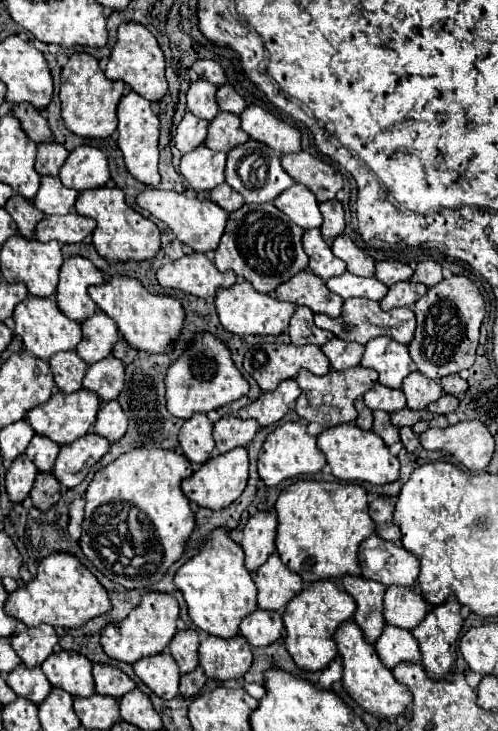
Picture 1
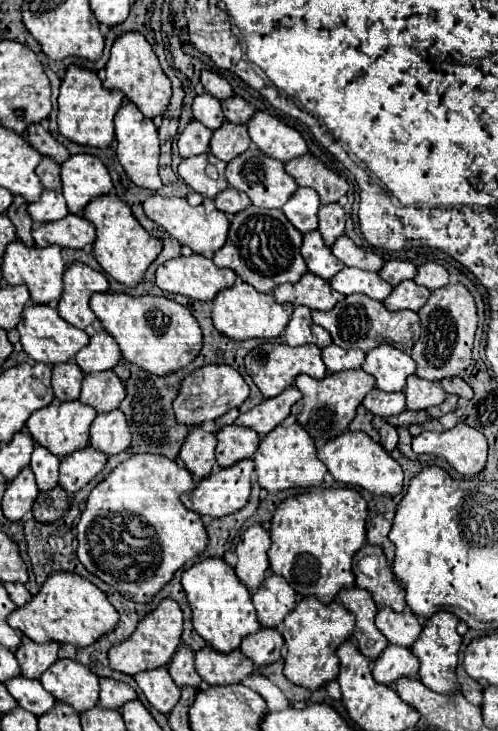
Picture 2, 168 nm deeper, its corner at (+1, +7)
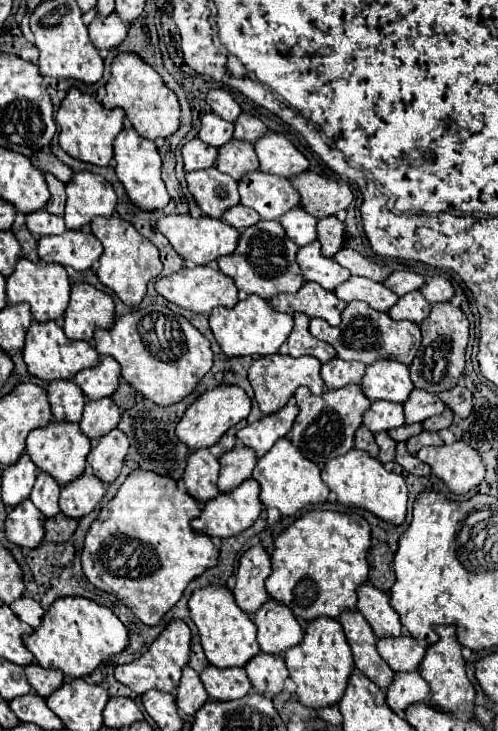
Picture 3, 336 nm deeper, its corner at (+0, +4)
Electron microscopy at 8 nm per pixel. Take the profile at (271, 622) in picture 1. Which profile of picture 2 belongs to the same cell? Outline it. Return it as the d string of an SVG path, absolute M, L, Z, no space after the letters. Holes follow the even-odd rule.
M260 628L260 632L244 638L240 650L254 662L254 666L268 666L268 664L274 664L282 658L282 654L280 654L282 644L284 644L284 638L280 636L280 632L276 632L274 628Z

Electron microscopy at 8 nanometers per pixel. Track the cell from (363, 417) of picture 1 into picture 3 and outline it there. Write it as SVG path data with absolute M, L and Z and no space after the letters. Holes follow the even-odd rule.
M361 425L361 427L357 429L357 433L355 433L355 447L367 451L367 453L373 455L373 457L377 457L377 451L379 451L379 447L377 447L377 443L375 443L375 439L373 439L373 433L371 433L365 425Z

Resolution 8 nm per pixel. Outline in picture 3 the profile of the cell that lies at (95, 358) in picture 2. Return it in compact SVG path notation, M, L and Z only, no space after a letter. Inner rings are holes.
M101 357L95 367L83 369L75 375L75 383L89 399L101 399L113 395L119 385L121 367L113 357Z

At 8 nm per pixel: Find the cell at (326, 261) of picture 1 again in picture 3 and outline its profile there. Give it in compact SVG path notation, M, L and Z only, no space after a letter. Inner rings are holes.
M313 241L305 247L301 247L297 253L297 263L299 263L301 273L307 281L315 281L329 291L333 291L339 283L343 283L351 275L335 259L321 255L319 241Z

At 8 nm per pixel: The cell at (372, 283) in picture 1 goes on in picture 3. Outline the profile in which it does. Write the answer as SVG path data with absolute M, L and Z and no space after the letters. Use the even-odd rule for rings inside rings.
M349 277L345 283L341 283L335 289L335 295L339 299L343 299L345 303L355 301L355 299L365 301L377 311L389 311L393 307L393 303L397 303L397 299L399 299L383 283L377 283L377 281L371 281L365 277Z

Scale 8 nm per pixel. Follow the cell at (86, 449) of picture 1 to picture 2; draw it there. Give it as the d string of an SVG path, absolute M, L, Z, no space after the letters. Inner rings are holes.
M86 446L84 450L68 456L68 460L60 462L60 486L72 496L82 490L96 474L100 474L104 464L106 456Z

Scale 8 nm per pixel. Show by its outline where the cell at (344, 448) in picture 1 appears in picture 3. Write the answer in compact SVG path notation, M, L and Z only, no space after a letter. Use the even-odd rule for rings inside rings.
M351 449L349 453L327 461L321 477L327 483L327 487L337 495L339 503L347 507L365 507L367 511L375 513L379 519L393 523L393 525L401 525L405 521L407 483L403 475L387 471L385 465L379 459L371 457L369 453L361 449Z

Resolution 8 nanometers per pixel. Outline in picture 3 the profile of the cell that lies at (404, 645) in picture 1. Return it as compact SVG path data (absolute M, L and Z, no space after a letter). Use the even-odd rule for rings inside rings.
M399 671L387 687L387 705L393 711L403 713L405 707L417 701L429 699L429 685L419 675L419 671Z

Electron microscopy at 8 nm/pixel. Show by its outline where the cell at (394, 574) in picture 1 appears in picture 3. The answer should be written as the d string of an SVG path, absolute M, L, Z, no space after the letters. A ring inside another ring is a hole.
M367 581L357 587L357 597L357 609L371 623L377 637L401 635L399 613L389 605L389 595L385 591L377 589L375 585L371 585L371 581Z

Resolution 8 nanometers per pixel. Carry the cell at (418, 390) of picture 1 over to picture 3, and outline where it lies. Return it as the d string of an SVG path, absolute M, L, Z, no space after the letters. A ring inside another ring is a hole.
M413 389L409 399L403 403L405 407L405 421L407 423L423 423L425 419L443 413L445 403L433 393L429 391L421 391L421 389Z

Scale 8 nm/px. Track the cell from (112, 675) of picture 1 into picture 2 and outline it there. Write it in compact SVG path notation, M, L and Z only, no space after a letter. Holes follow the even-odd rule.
M100 678L100 706L108 710L120 710L122 704L136 700L134 688L112 678Z

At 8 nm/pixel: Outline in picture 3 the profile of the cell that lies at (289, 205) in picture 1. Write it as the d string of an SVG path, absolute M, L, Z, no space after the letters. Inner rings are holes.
M301 205L293 207L281 217L281 225L285 227L285 233L299 245L305 247L307 243L317 239L317 219L307 213Z

